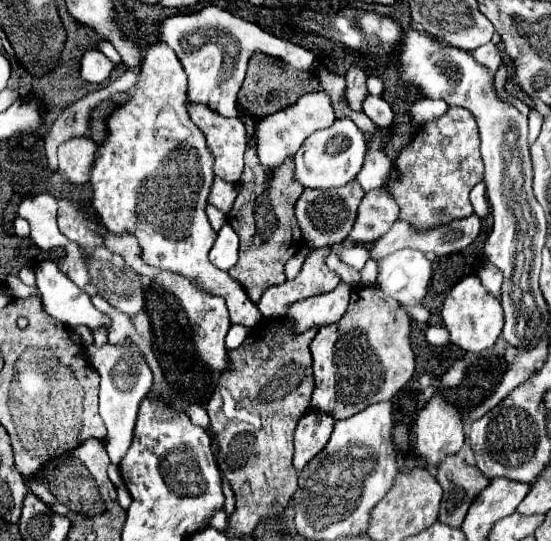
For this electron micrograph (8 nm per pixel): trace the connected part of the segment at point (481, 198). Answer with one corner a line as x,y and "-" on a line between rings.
483,182
475,184
475,188
471,190
471,204
473,204
473,210
479,218
485,218
489,214
487,212
487,190
485,190

